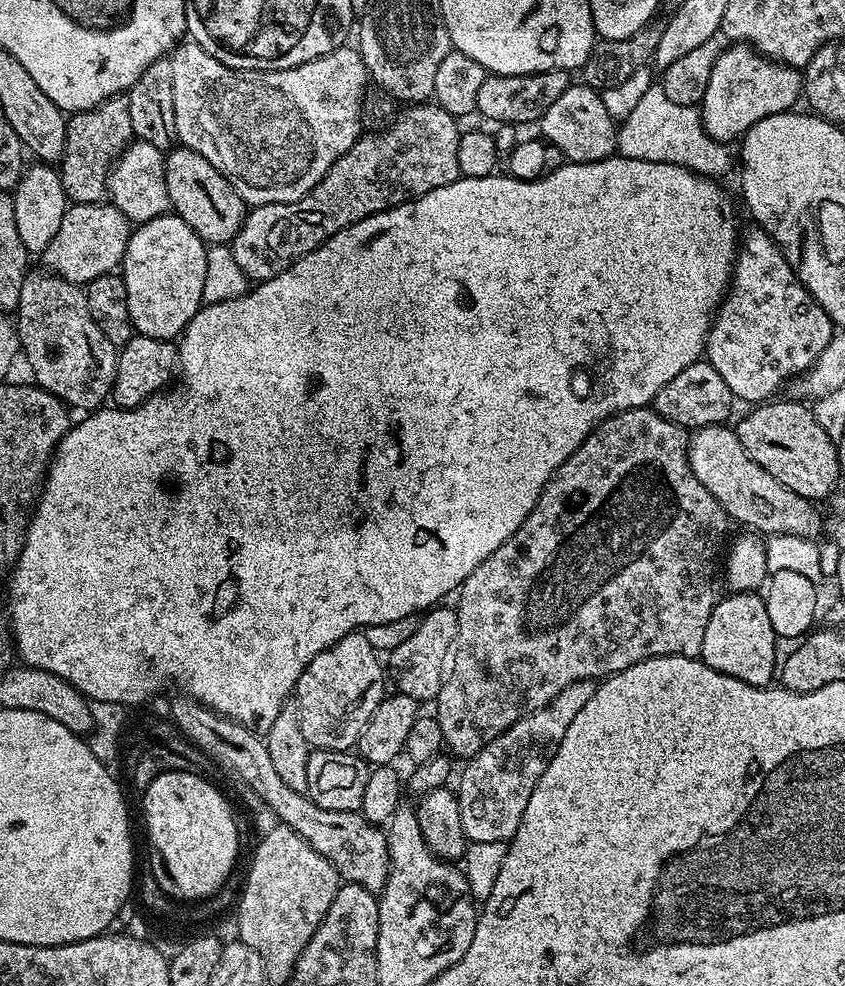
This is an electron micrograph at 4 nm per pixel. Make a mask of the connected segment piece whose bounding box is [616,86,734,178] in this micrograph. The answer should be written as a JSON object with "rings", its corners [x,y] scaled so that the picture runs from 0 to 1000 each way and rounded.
{"rings":[[[773,87],[756,100],[755,108],[733,123],[729,136],[733,157],[760,164],[788,164],[815,170],[827,178],[852,181],[856,174],[869,170],[869,150],[865,145],[847,143],[832,130],[828,110],[802,108],[788,99],[785,88]]]}

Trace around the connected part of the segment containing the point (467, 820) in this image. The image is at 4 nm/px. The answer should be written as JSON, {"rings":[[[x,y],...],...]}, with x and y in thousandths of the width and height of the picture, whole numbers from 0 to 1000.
{"rings":[[[685,690],[665,704],[657,706],[646,716],[622,724],[593,746],[586,746],[564,767],[557,768],[544,787],[544,825],[547,842],[556,854],[600,854],[613,842],[618,822],[637,797],[637,789],[646,781],[651,769],[660,761],[670,745],[670,736],[679,732],[684,720],[698,712],[705,703],[707,691]]]}

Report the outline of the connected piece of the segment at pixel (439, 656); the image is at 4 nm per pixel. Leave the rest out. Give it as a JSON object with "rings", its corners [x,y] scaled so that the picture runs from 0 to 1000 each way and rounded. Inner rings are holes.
{"rings":[[[516,615],[501,622],[497,634],[470,655],[464,666],[457,669],[457,682],[469,693],[467,701],[475,706],[484,706],[495,712],[515,711],[516,705],[525,695],[528,674],[542,643],[542,627],[538,616]]]}

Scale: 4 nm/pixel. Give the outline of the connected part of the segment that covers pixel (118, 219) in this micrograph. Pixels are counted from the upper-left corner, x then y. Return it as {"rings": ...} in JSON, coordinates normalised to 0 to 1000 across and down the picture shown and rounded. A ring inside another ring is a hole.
{"rings":[[[131,205],[82,206],[69,237],[59,241],[59,249],[50,258],[51,271],[84,288],[102,290],[111,282],[136,277],[146,269],[153,238],[154,224]]]}

